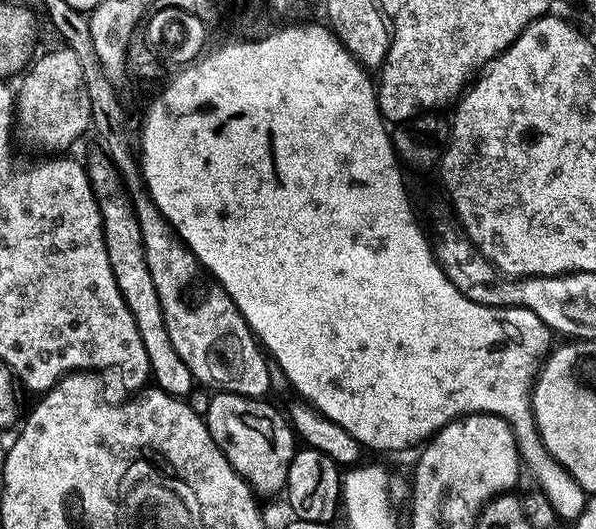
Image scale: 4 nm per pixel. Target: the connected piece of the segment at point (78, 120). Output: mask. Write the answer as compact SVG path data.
M67 47L54 49L39 56L25 70L22 86L16 89L16 113L38 141L43 141L50 151L66 151L77 137L91 128L88 89L85 87L83 68L76 52Z

